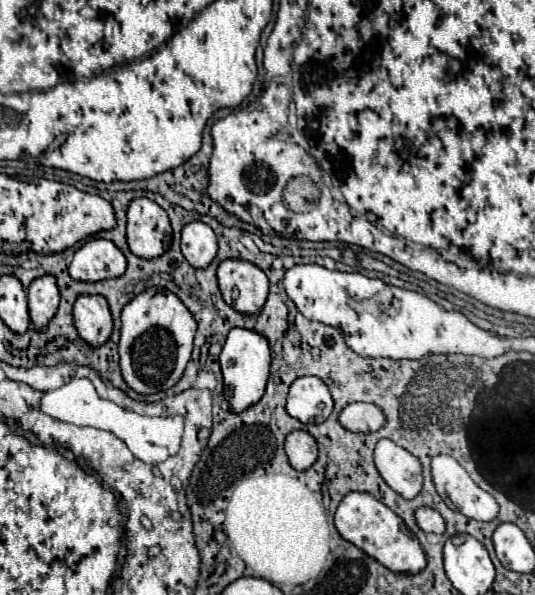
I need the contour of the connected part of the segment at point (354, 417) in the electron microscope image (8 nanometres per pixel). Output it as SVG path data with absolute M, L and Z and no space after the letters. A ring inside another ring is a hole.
M364 402L348 404L338 416L342 428L350 432L376 432L384 424L384 420L386 418L378 406Z

